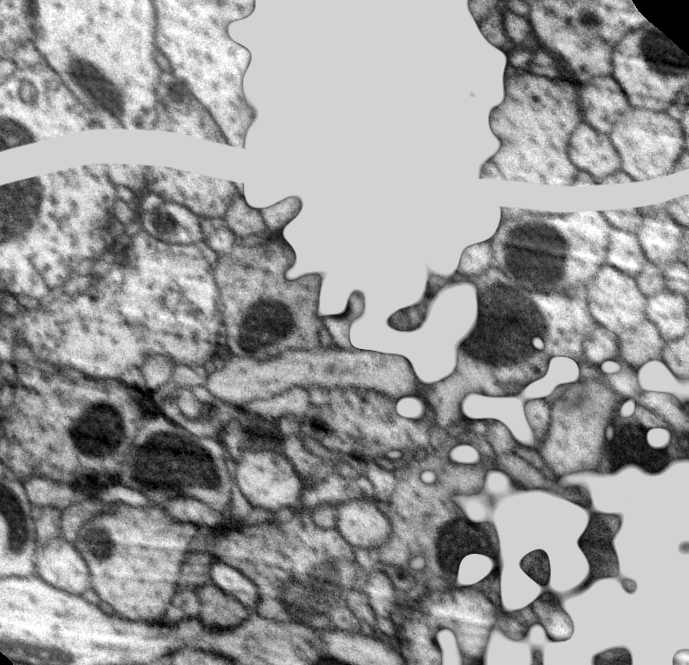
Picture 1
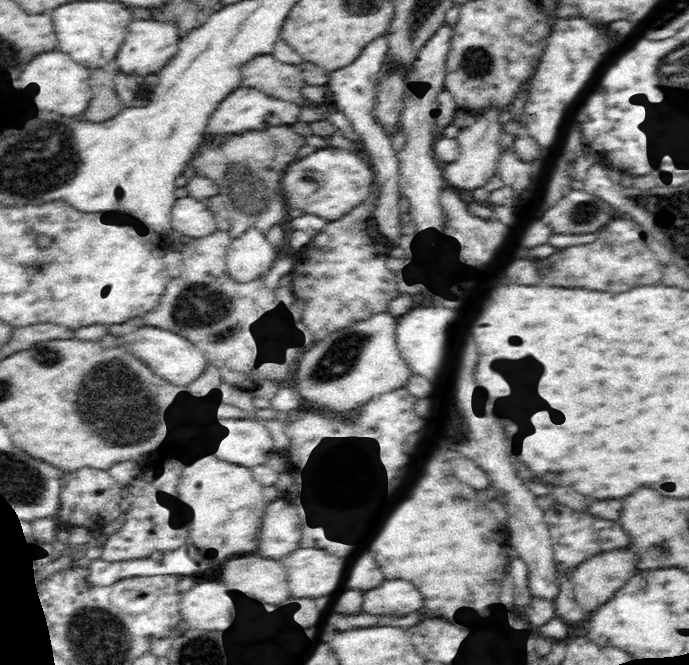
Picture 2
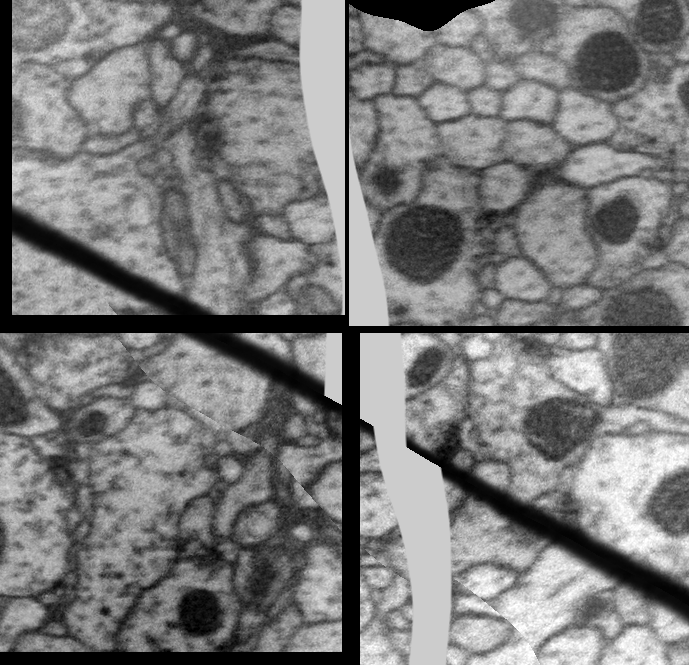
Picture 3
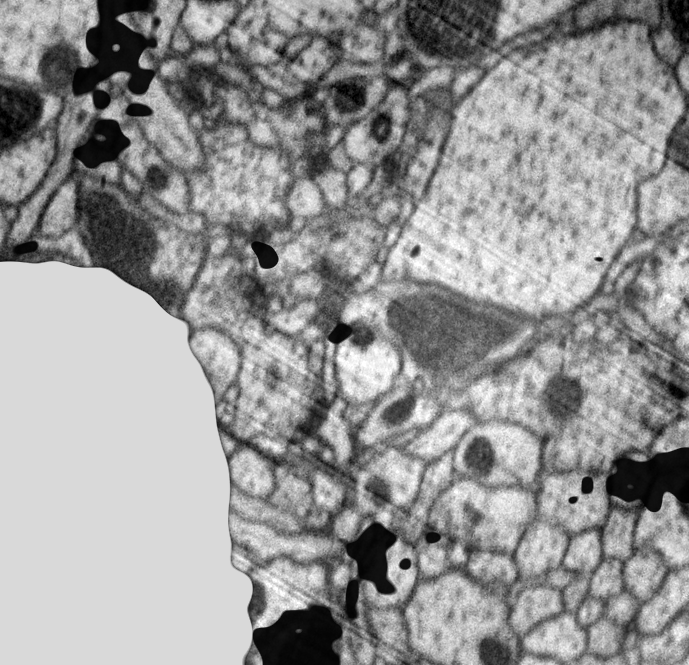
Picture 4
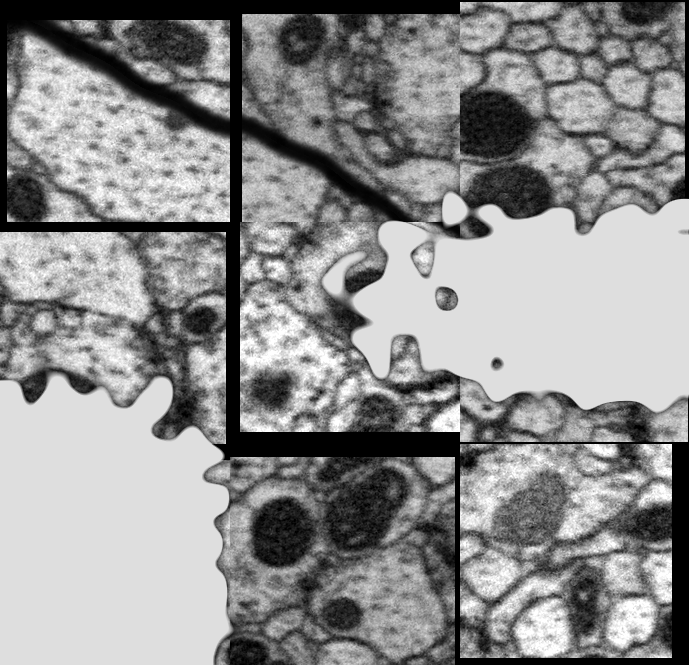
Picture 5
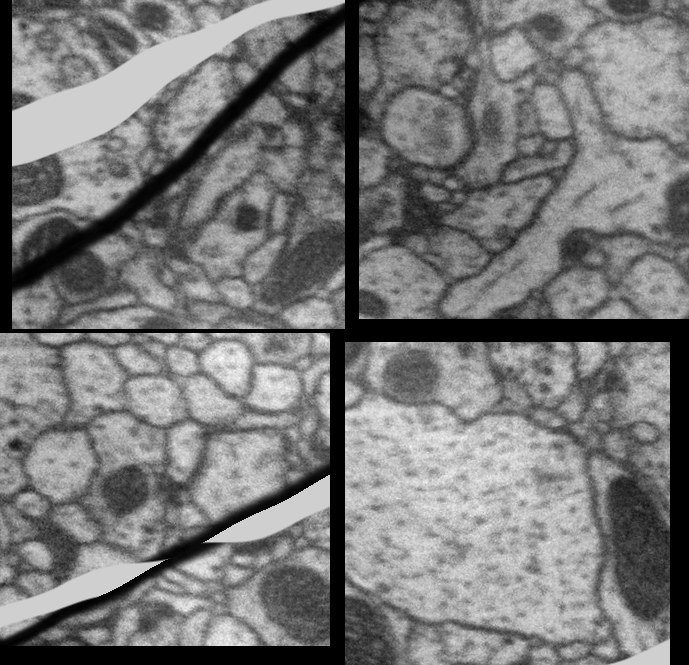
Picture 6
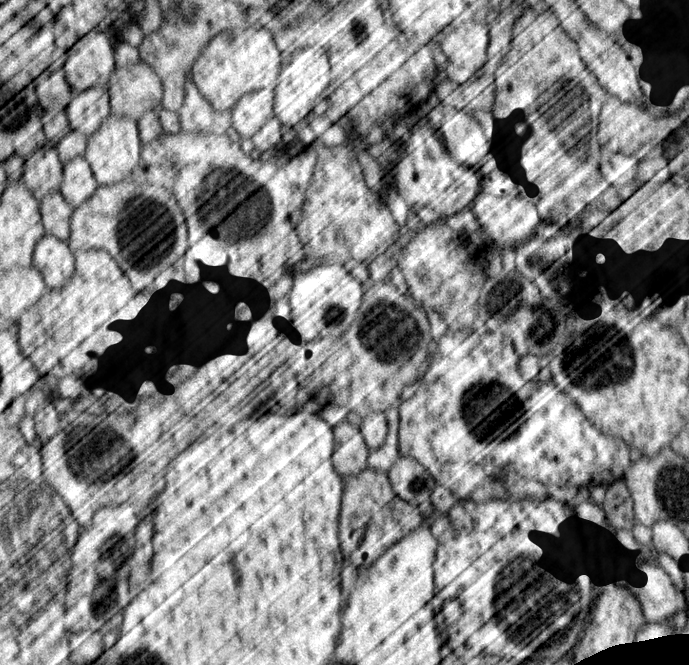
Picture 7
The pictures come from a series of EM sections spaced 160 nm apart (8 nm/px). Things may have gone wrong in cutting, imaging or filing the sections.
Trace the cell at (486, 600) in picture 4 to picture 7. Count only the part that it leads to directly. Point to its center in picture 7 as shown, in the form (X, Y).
(237, 62)

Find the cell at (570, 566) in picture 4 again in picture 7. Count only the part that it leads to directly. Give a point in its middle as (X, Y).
(79, 182)

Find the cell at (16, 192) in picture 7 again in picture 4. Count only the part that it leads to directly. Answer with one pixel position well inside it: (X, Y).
(685, 511)

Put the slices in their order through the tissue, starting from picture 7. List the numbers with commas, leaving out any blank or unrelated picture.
7, 5, 1, 3, 2, 6, 4

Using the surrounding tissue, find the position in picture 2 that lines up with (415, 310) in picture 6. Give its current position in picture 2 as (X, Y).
(298, 8)

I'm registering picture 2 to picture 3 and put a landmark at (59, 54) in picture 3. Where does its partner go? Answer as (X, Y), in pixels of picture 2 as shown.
(668, 586)

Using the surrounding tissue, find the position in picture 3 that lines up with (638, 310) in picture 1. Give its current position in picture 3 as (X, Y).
(499, 134)

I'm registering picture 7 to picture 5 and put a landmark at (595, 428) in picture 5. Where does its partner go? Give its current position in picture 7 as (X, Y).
(453, 75)

